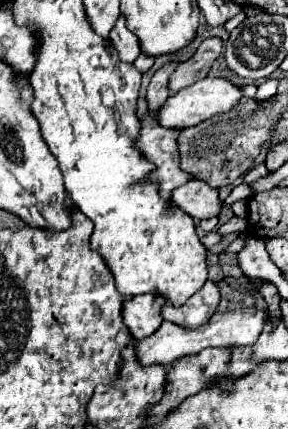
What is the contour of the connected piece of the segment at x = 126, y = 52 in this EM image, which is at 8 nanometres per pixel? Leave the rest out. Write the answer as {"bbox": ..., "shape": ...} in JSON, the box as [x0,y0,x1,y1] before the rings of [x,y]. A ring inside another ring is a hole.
{"bbox":[109,17,141,63],"shape":[[[119,17],[117,23],[115,23],[115,27],[111,29],[111,33],[109,33],[109,45],[115,47],[119,59],[123,59],[125,63],[133,63],[137,59],[137,55],[141,53],[139,41],[125,27],[125,19],[123,17]]]}

